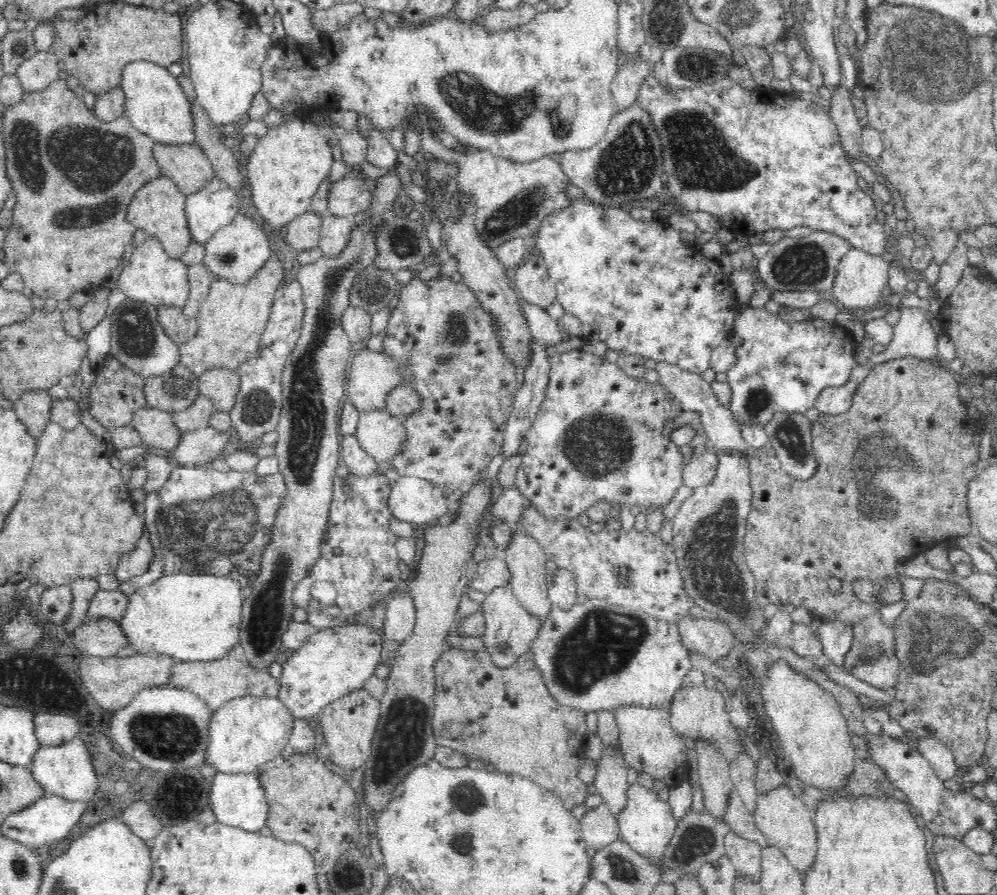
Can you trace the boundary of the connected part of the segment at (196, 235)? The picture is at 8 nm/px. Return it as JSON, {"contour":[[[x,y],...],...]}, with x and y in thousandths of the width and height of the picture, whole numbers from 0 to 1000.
{"contour":[[[216,197],[200,215],[188,218],[187,238],[195,269],[207,273],[220,255],[235,247],[240,237],[237,216]]]}

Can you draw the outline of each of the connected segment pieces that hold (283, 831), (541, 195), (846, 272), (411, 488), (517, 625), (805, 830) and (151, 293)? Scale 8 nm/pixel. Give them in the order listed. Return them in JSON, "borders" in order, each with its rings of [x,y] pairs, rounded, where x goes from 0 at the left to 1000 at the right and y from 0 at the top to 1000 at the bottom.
{"borders":[[[[295,841],[284,854],[257,863],[257,870],[265,882],[266,894],[270,902],[268,923],[281,939],[295,939],[306,943],[309,950],[316,956],[318,973],[320,977],[331,974],[337,962],[350,947],[357,946],[361,930],[359,926],[359,902],[357,902],[357,887],[345,869],[336,865],[326,854],[321,844],[313,845],[313,841]]],[[[470,166],[466,171],[454,169],[449,183],[457,185],[459,208],[477,220],[477,255],[493,279],[503,275],[507,269],[538,263],[550,245],[573,230],[569,210],[572,199],[566,193],[562,181],[554,177],[554,172],[544,172],[534,179],[510,179],[492,172],[483,166]]],[[[855,278],[841,296],[840,307],[835,320],[837,333],[845,340],[845,345],[871,345],[879,342],[885,333],[885,326],[892,318],[892,294],[885,287],[874,286],[862,278]]],[[[402,532],[397,539],[391,540],[390,566],[392,574],[400,581],[425,588],[427,584],[438,583],[449,578],[449,564],[450,556],[446,554],[444,547],[430,536]]],[[[511,654],[497,655],[491,664],[487,665],[480,677],[487,701],[483,713],[489,730],[491,730],[493,737],[499,744],[514,743],[519,737],[519,734],[530,727],[538,713],[543,697],[542,688],[532,684],[514,661]]],[[[785,877],[767,887],[757,883],[757,894],[753,899],[753,906],[756,920],[764,928],[769,941],[773,945],[780,946],[801,973],[804,974],[810,970],[818,950],[818,924],[814,918],[815,905],[804,892]]],[[[147,265],[135,272],[135,282],[126,291],[124,298],[120,302],[117,320],[128,334],[144,334],[148,339],[160,337],[164,333],[164,339],[169,341],[185,340],[189,333],[189,298],[184,291],[176,289],[163,279],[162,273],[155,265]]]]}

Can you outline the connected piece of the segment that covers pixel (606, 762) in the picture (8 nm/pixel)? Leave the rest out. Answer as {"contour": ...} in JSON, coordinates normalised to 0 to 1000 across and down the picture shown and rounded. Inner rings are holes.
{"contour":[[[605,831],[602,847],[597,850],[594,876],[598,887],[611,901],[615,909],[626,903],[627,883],[630,882],[628,842],[619,831]]]}

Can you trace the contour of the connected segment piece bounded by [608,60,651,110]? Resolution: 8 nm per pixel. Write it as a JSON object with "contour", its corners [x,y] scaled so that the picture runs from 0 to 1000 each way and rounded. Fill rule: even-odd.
{"contour":[[[631,69],[620,77],[610,96],[612,107],[618,118],[623,123],[630,121],[639,112],[638,107],[646,87],[652,85],[652,69]]]}

